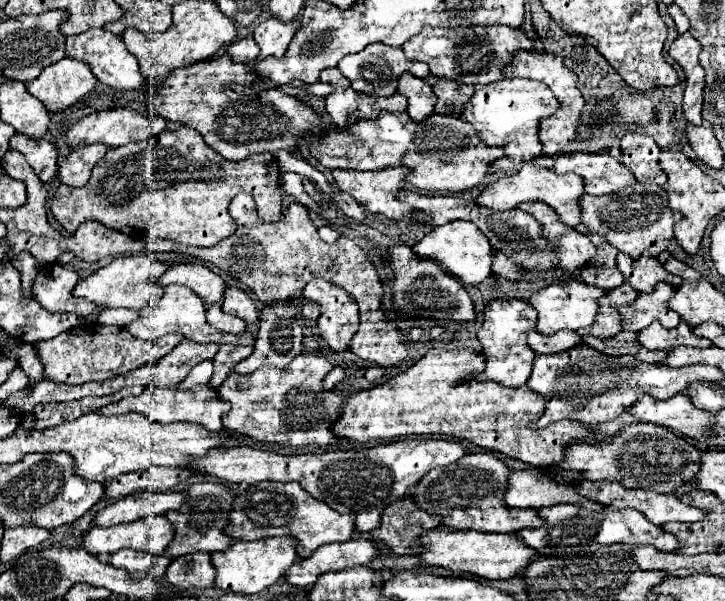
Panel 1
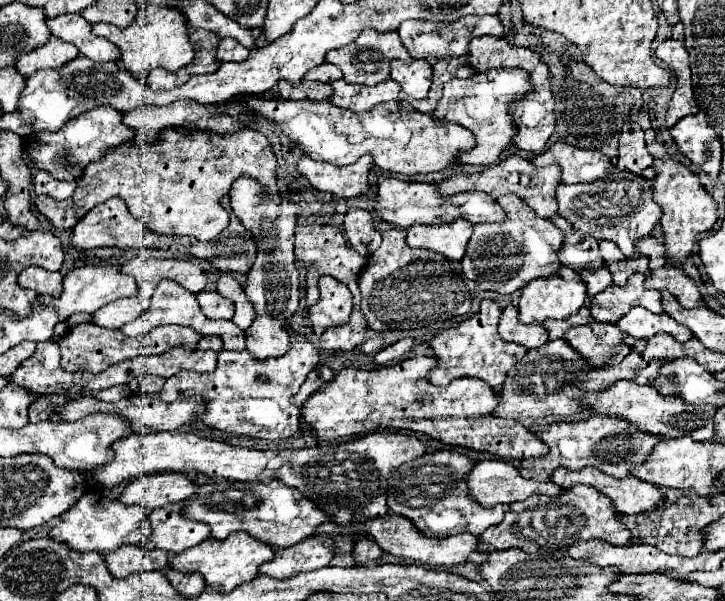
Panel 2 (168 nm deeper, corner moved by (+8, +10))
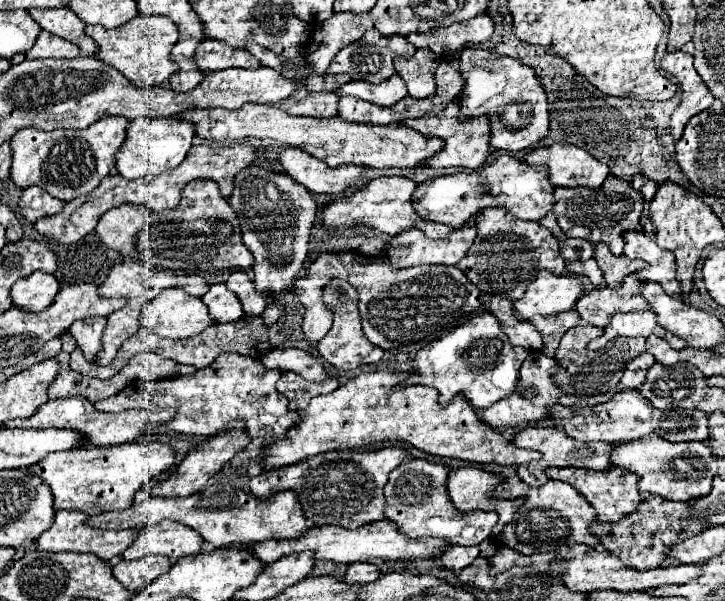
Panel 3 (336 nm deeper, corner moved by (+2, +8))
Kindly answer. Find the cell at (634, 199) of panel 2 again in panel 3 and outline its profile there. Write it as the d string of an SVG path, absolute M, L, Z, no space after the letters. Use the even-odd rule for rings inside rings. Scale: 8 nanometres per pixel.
M627 184L627 190L593 190L593 188L555 188L555 200L557 204L553 206L553 214L557 216L557 222L561 230L567 236L573 238L585 238L589 242L605 242L609 244L609 250L613 254L623 254L625 248L625 238L623 234L627 230L641 230L641 216L645 198L639 190Z

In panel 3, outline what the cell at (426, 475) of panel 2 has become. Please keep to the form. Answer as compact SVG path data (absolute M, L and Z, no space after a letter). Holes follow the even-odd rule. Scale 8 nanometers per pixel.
M409 460L397 466L389 474L389 482L385 486L385 518L399 524L399 528L411 536L411 538L423 538L423 536L435 536L445 540L447 544L459 544L459 546L477 546L485 538L491 536L495 524L497 524L497 512L461 512L451 502L449 490L447 490L447 478L451 468L439 462L429 460Z

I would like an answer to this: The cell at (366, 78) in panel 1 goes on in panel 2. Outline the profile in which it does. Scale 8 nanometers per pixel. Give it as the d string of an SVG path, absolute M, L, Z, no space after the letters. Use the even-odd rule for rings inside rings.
M363 30L363 34L359 34L359 38L347 46L341 46L337 50L329 50L327 52L327 62L339 66L343 70L343 78L351 84L379 84L383 80L389 78L389 64L391 60L403 60L403 62L411 62L413 58L409 56L409 52L405 50L405 46L399 40L397 32L387 32L387 34L379 34L375 30Z

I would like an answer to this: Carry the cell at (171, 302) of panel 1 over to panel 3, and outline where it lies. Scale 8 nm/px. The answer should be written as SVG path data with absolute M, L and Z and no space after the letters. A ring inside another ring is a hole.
M165 288L155 300L145 304L141 314L141 328L175 340L195 336L211 324L213 320L201 298L189 296L181 288Z

